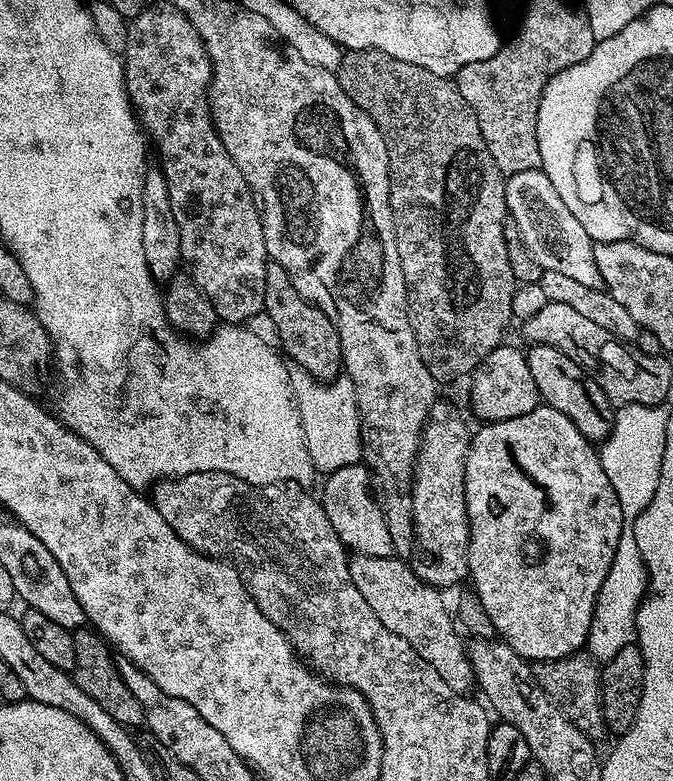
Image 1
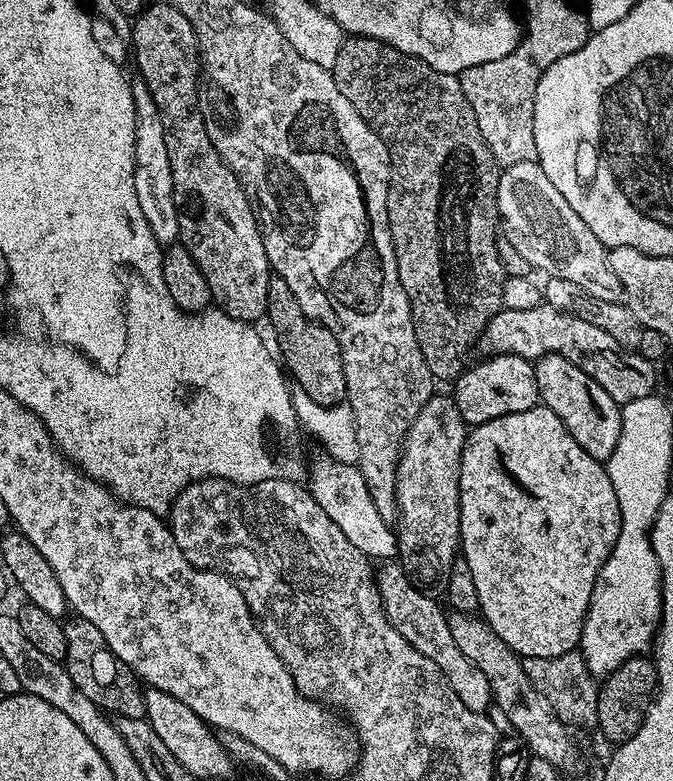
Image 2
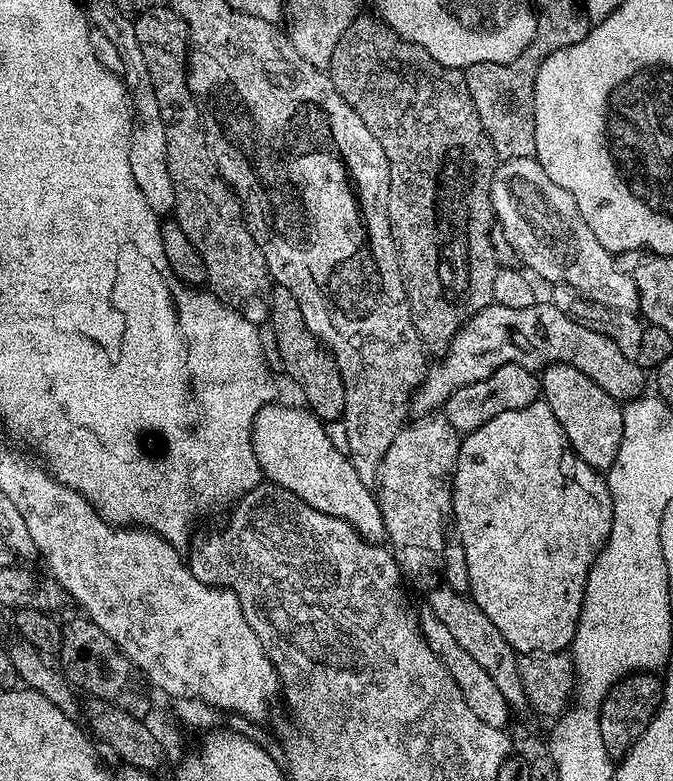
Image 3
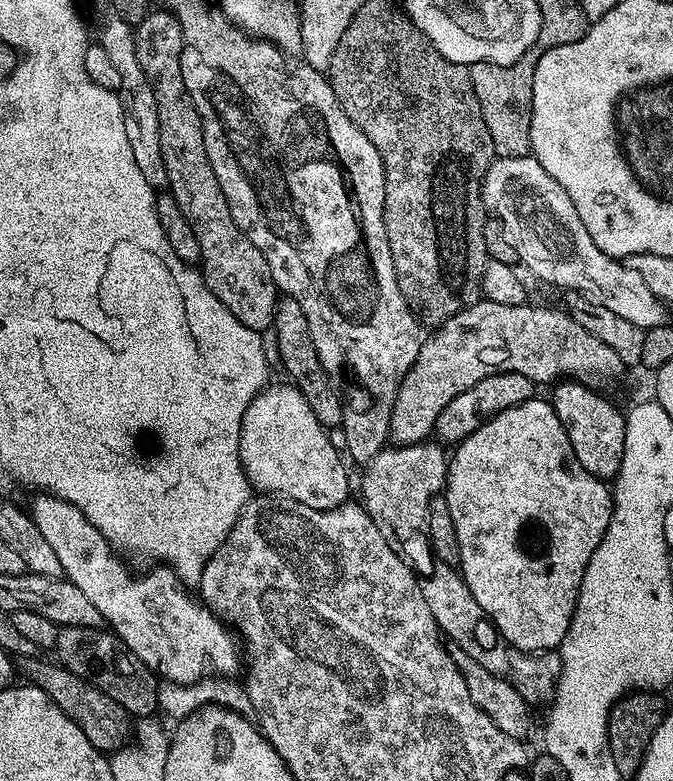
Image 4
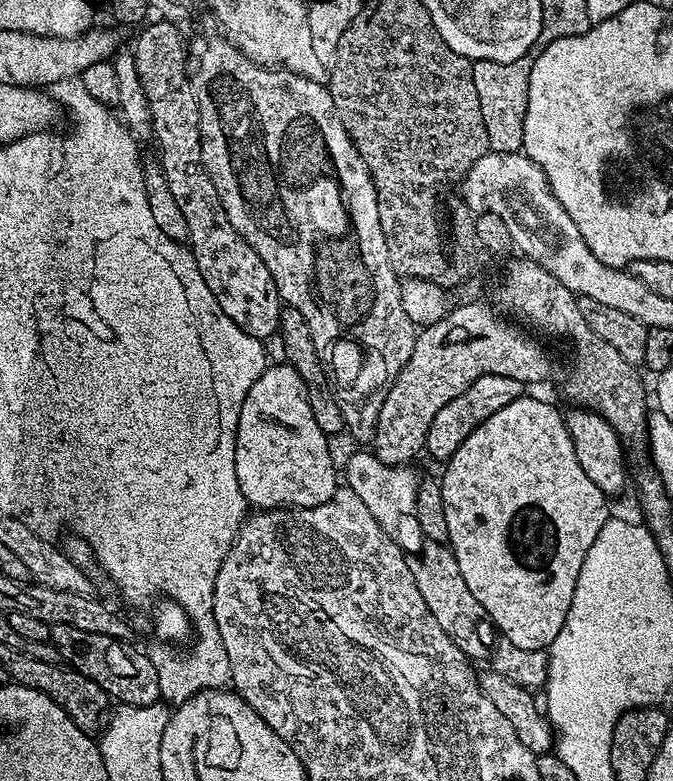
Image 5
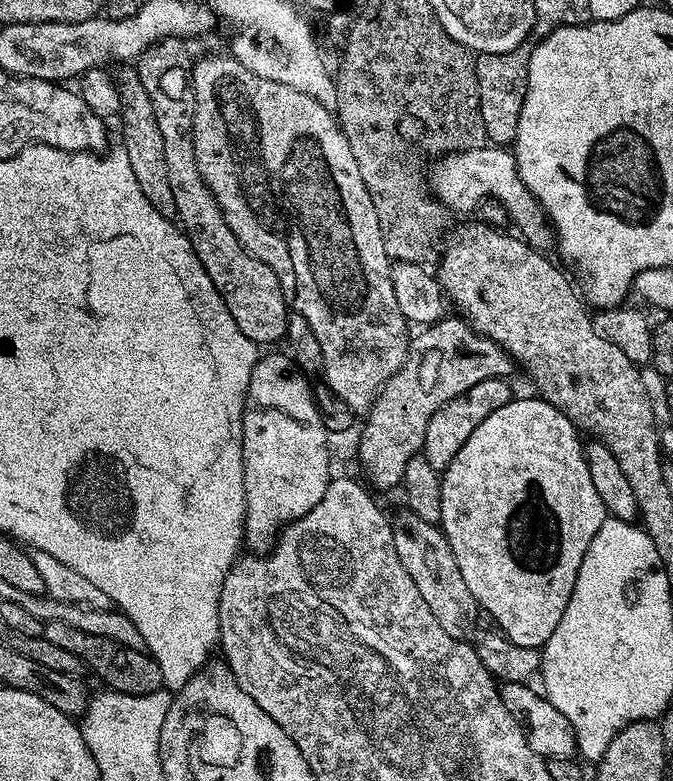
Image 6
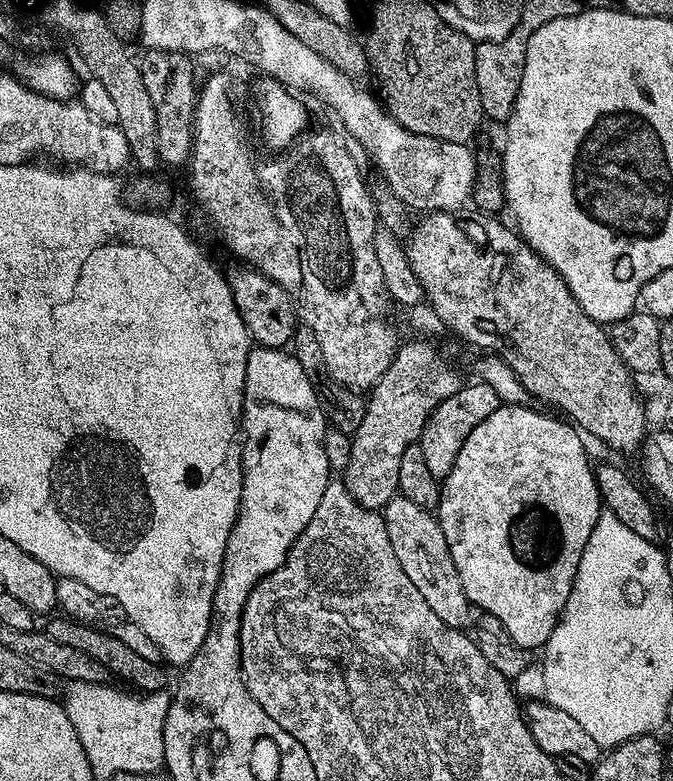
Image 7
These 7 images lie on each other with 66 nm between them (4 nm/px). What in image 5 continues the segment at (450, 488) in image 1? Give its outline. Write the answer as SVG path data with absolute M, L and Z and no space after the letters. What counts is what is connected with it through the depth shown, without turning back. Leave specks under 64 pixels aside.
M375 451L356 452L342 464L342 480L374 514L382 530L402 549L405 554L418 554L424 548L422 526L418 526L416 503L422 479L415 467L406 464L383 464Z

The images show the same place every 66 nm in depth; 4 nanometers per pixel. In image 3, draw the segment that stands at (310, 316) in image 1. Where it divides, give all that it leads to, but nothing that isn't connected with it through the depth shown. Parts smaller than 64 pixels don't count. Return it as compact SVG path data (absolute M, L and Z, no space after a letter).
M276 284L273 287L267 323L272 324L278 340L276 356L284 363L285 374L300 387L305 400L303 403L308 411L314 413L321 422L339 421L346 410L346 390L342 374L331 352L312 333L310 326L306 326L306 318L302 318L302 306L298 306L298 298L294 298L294 294L286 290L286 286Z

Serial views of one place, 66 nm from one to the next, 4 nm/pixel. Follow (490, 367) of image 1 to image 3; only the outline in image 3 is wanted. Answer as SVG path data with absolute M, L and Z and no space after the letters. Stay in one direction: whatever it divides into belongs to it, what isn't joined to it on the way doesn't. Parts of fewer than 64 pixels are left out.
M504 364L486 378L454 390L454 394L450 394L450 398L443 406L442 415L449 420L450 426L456 432L467 434L478 430L478 426L486 426L490 418L498 418L498 414L506 410L522 410L526 406L537 403L541 396L537 373L517 364Z

